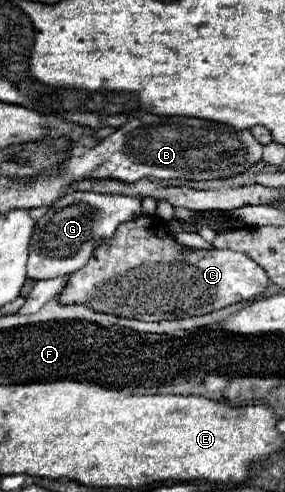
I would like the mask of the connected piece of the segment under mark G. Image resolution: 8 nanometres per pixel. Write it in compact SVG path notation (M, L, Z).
M69 191L37 221L37 231L29 247L27 277L39 281L79 271L91 259L93 251L101 241L109 241L121 223L131 221L139 215L141 215L139 197Z

